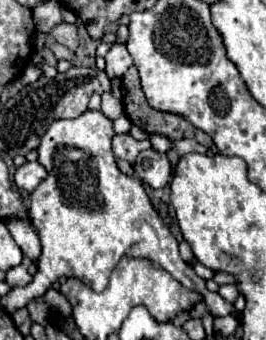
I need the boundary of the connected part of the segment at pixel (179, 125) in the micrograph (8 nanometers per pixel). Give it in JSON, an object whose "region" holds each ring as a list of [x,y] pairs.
{"region":[[[131,66],[123,74],[123,82],[127,86],[123,106],[133,124],[141,126],[147,134],[167,136],[171,142],[181,140],[181,138],[195,138],[197,142],[211,146],[211,138],[203,130],[189,124],[185,118],[177,114],[169,114],[169,112],[159,112],[147,104],[147,98],[143,96],[143,90],[139,84],[139,72],[135,66]]]}

